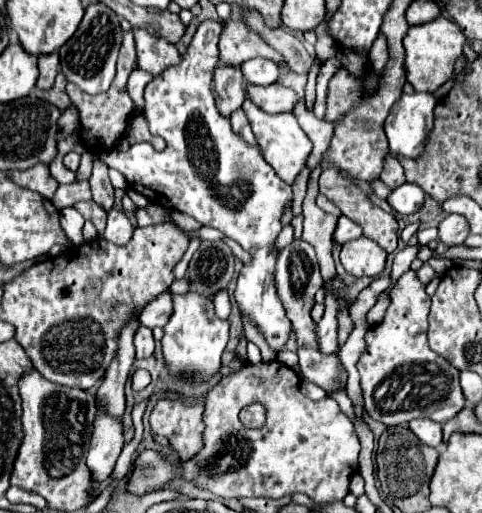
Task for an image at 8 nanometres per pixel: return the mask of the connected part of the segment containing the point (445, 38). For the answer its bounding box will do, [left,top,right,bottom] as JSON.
[404,17,466,93]

